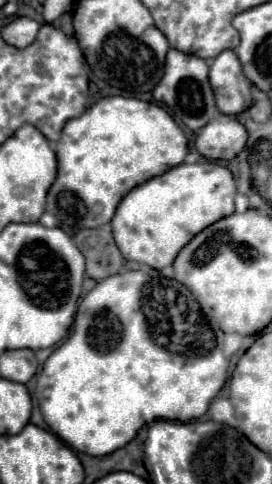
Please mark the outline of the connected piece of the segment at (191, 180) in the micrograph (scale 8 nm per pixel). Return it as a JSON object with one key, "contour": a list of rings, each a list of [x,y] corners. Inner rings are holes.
{"contour":[[[182,163],[158,175],[140,187],[134,187],[118,205],[112,219],[114,241],[124,255],[152,269],[164,269],[174,263],[180,247],[198,235],[216,219],[234,213],[236,183],[230,169],[218,163]]]}

